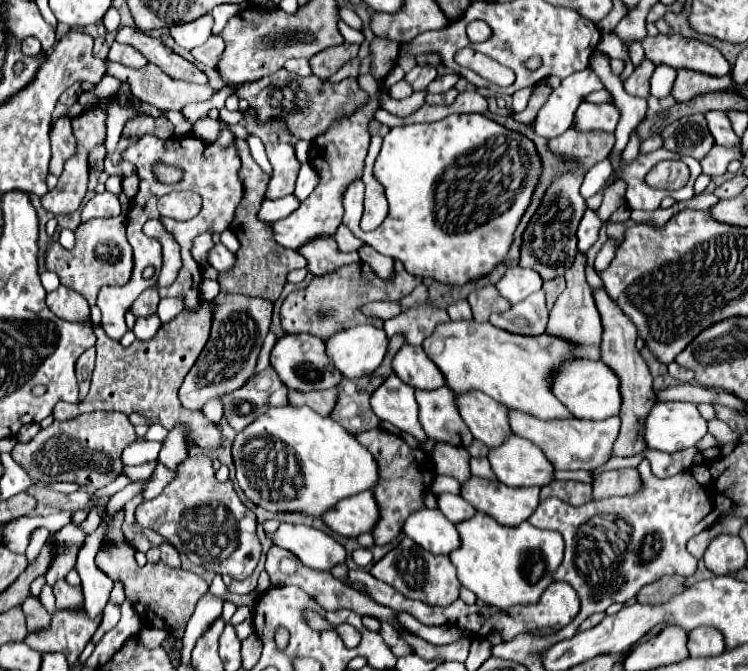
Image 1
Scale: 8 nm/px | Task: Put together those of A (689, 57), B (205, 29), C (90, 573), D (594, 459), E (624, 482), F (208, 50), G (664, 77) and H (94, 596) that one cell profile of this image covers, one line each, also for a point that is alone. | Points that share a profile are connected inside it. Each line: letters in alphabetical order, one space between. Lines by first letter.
A
B
C H
D
E
F
G

